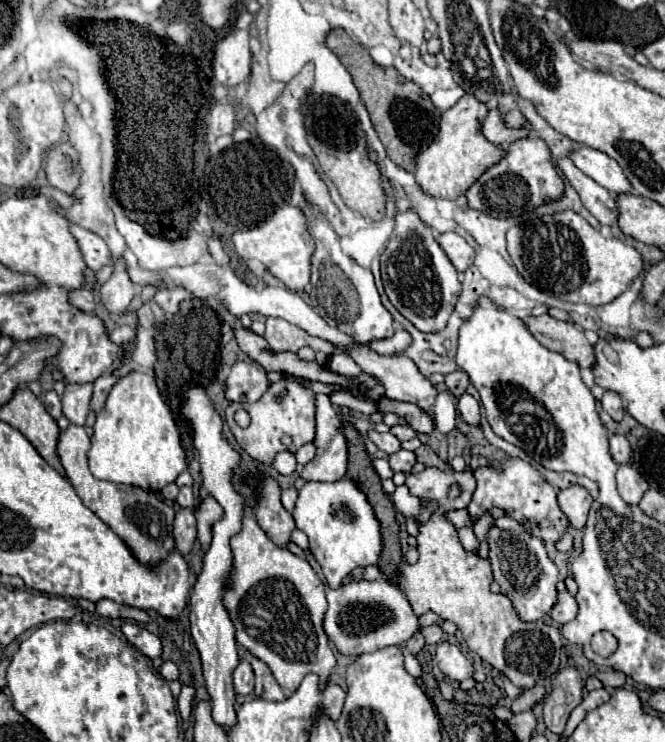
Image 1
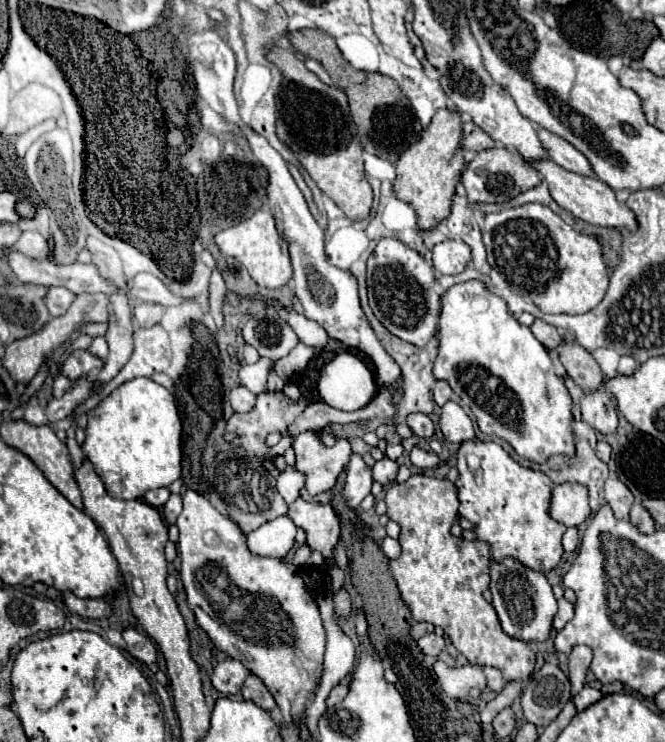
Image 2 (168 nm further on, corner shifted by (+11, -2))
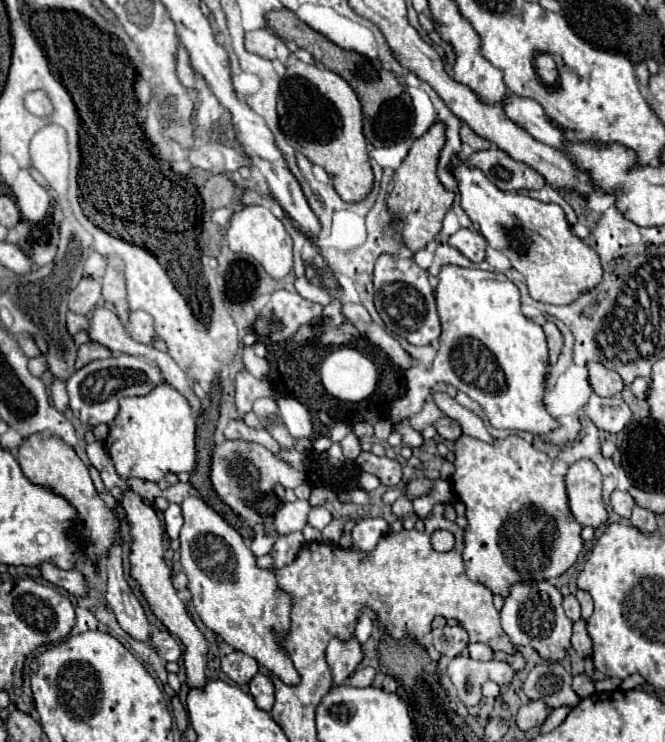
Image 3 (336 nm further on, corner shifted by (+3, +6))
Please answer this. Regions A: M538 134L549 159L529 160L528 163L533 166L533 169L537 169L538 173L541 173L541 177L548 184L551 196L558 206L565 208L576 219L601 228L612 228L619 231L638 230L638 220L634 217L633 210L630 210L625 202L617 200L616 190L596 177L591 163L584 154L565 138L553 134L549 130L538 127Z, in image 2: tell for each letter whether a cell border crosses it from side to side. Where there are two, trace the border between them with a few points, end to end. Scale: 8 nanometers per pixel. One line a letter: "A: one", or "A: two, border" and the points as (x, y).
A: two, border (549, 159), (569, 171), (595, 177)

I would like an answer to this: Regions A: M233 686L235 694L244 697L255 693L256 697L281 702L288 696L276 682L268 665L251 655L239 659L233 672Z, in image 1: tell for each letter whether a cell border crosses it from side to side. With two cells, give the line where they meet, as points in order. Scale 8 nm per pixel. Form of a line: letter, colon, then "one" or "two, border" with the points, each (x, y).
A: two, border (246, 658), (251, 665), (254, 675), (255, 692)

